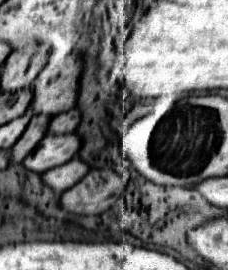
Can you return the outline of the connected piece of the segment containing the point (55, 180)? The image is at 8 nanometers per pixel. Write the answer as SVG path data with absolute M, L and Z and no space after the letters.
M73 158L63 166L57 166L57 168L51 168L49 172L43 172L41 180L53 192L63 192L63 190L71 188L73 184L77 184L87 174L87 170L89 170L87 164Z

